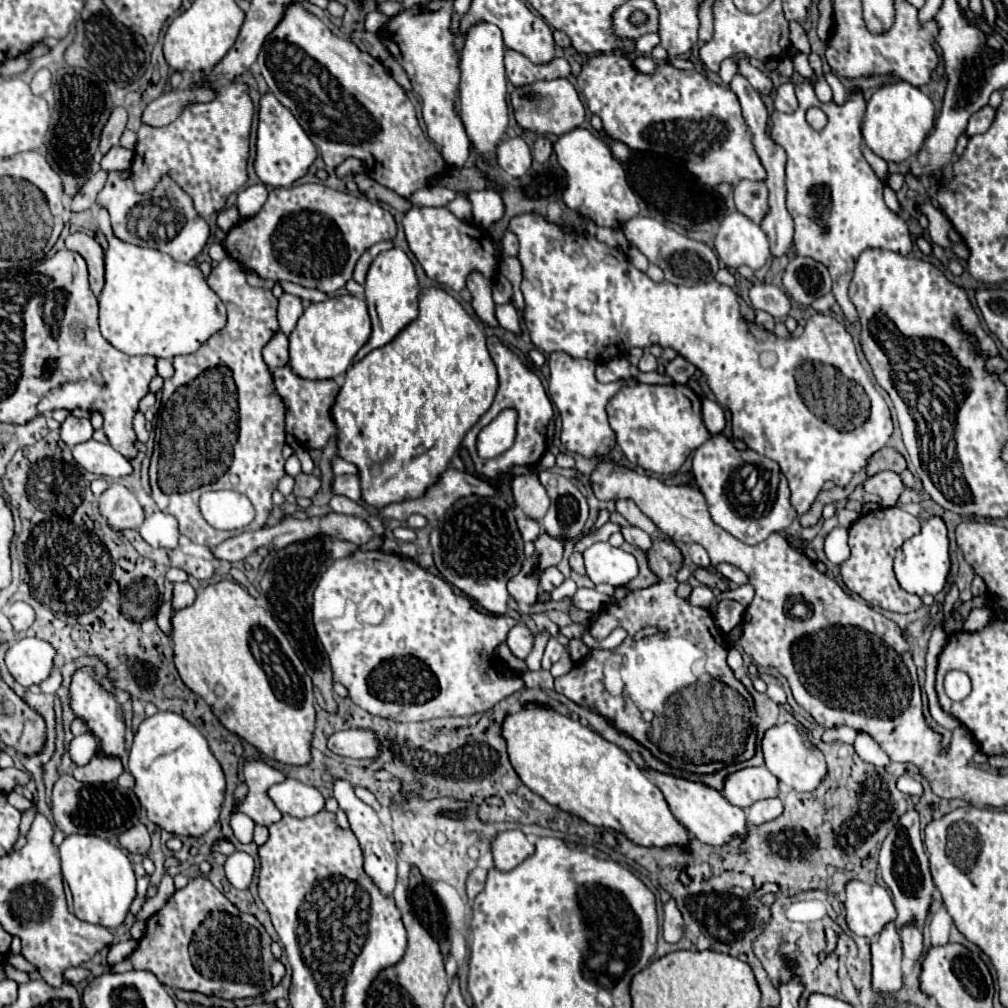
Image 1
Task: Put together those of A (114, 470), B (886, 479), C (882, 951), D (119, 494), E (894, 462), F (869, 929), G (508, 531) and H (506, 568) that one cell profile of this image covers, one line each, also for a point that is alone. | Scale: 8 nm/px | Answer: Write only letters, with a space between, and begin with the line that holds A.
A
B
C
D
E
F
G H

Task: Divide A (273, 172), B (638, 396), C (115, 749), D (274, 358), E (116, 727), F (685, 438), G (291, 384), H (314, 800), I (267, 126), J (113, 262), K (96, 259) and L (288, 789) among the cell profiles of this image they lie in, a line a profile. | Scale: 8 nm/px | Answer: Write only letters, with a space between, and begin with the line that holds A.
A I
B F
C E
D
G
H L
J
K

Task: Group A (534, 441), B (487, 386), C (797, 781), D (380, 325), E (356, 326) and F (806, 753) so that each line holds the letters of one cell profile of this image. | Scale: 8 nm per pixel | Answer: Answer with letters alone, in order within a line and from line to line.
A
B
C F
D
E

